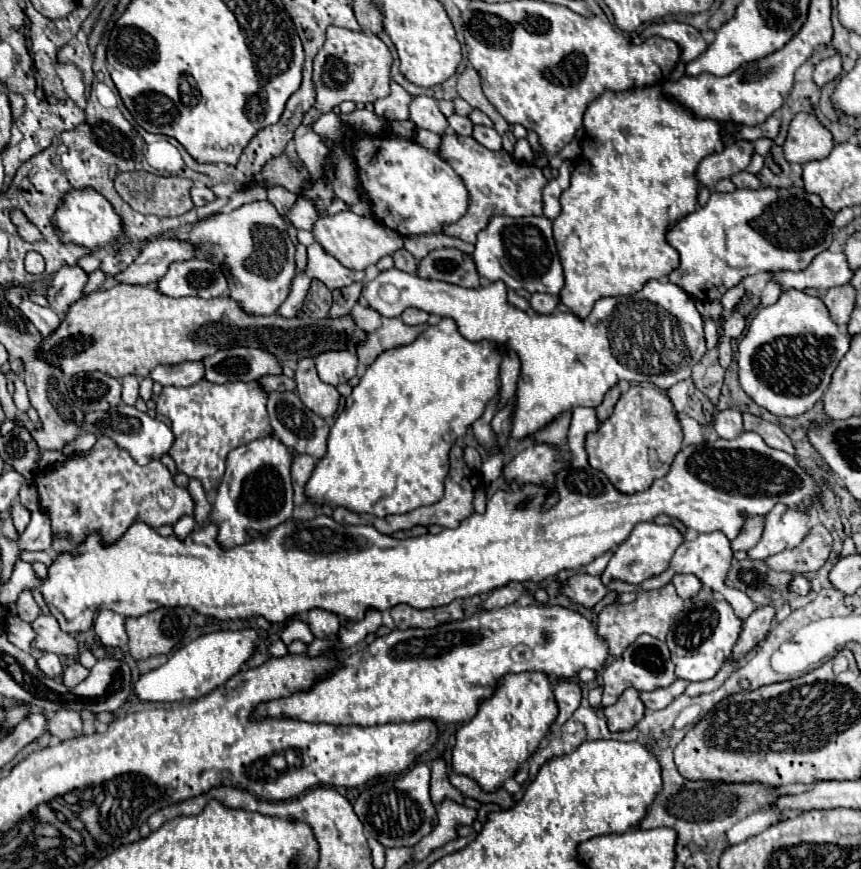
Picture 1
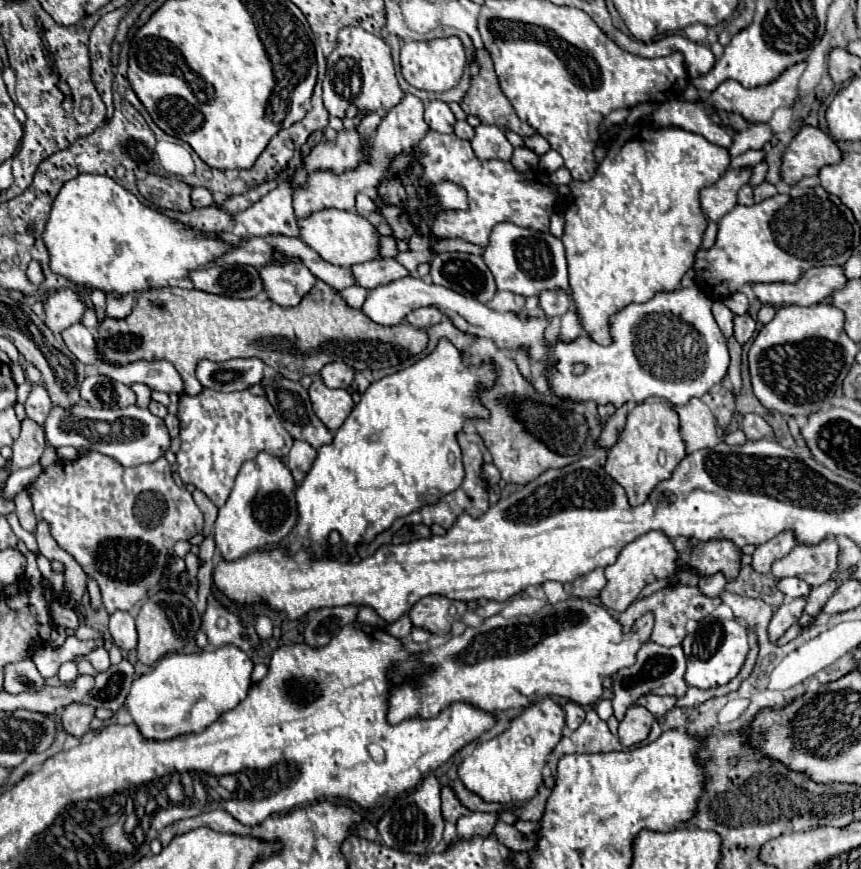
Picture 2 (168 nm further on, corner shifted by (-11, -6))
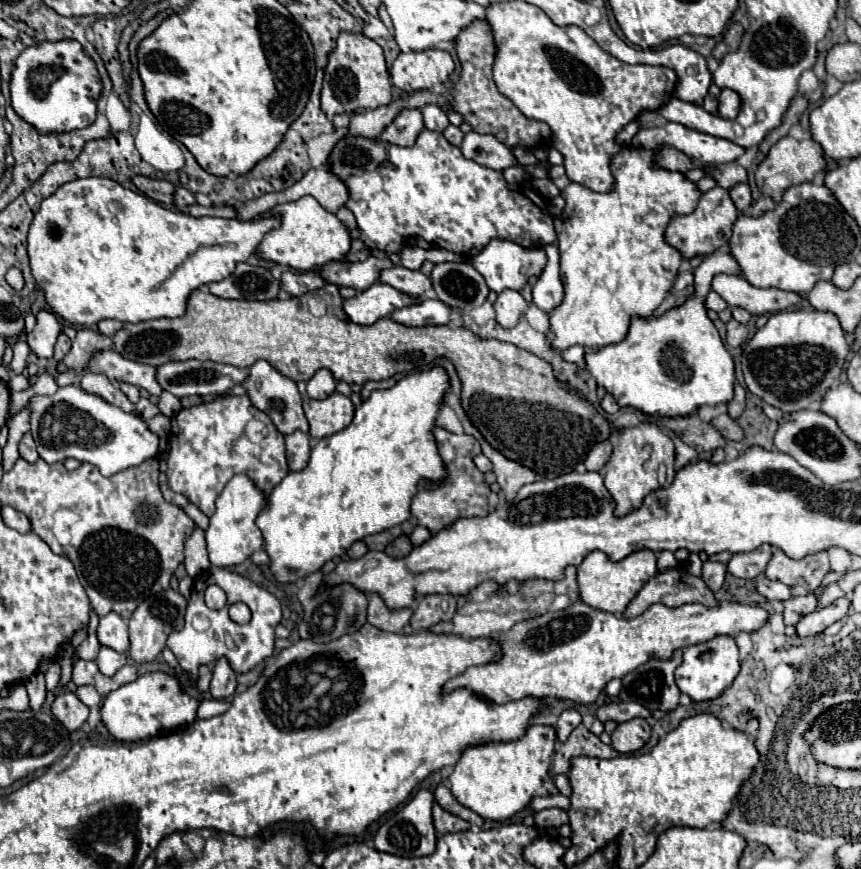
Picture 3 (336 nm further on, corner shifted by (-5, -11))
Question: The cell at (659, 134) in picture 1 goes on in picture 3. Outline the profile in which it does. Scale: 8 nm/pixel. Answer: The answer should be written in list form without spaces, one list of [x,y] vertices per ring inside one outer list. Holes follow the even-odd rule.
[[[624,147],[612,159],[612,173],[616,179],[612,193],[596,193],[580,183],[570,183],[562,197],[566,199],[564,211],[554,219],[560,251],[560,275],[564,283],[564,299],[548,313],[550,329],[554,333],[552,347],[564,351],[572,345],[588,349],[602,349],[620,343],[630,327],[632,317],[650,317],[664,301],[676,281],[682,263],[680,251],[664,241],[664,229],[674,215],[692,213],[700,191],[682,173],[672,173],[654,165],[654,151]]]

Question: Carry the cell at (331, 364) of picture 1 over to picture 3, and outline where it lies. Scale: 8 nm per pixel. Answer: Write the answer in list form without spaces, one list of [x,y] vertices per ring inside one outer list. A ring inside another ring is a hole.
[[[320,369],[306,385],[306,395],[310,399],[326,399],[336,391],[336,381],[328,369]]]

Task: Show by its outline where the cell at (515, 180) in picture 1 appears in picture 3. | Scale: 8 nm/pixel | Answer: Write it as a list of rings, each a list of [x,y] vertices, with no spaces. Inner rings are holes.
[[[422,129],[412,147],[390,145],[380,139],[368,139],[362,135],[342,137],[330,153],[332,173],[342,179],[348,187],[346,209],[356,217],[360,229],[360,239],[370,249],[382,249],[386,253],[400,253],[404,245],[422,237],[434,247],[448,249],[462,255],[464,259],[476,257],[492,239],[514,241],[526,249],[544,247],[556,243],[556,231],[552,215],[548,213],[544,201],[534,193],[534,189],[508,185],[500,171],[478,165],[466,159],[458,147],[448,145],[444,135],[438,131]]]

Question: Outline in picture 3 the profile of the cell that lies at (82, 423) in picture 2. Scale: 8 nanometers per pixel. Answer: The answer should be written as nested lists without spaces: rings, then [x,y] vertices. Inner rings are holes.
[[[80,385],[60,387],[54,395],[32,395],[28,409],[32,437],[40,457],[48,463],[76,459],[80,463],[92,463],[104,477],[112,477],[159,453],[159,437],[148,429],[142,417],[122,411],[100,395],[84,391]]]

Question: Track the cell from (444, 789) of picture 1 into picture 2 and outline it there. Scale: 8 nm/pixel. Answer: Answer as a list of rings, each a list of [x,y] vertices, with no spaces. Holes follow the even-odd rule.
[[[442,786],[442,816],[444,816],[444,820],[454,824],[464,814],[470,814],[470,810],[458,800],[452,786]]]

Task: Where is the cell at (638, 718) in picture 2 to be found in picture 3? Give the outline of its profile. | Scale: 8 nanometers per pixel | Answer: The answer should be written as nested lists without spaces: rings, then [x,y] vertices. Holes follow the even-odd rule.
[[[632,719],[620,723],[612,733],[612,747],[620,753],[634,753],[642,749],[650,739],[650,725],[646,719]]]

